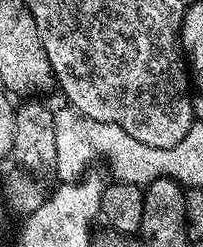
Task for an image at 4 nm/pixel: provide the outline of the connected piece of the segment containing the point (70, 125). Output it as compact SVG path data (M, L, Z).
M62 105L54 111L54 124L56 125L56 161L53 174L62 181L77 181L87 174L94 151L110 166L115 180L120 183L137 183L145 185L162 179L162 155L160 148L144 145L132 137L132 133L124 133L120 125L112 125L104 121L87 119L78 114L73 107Z

